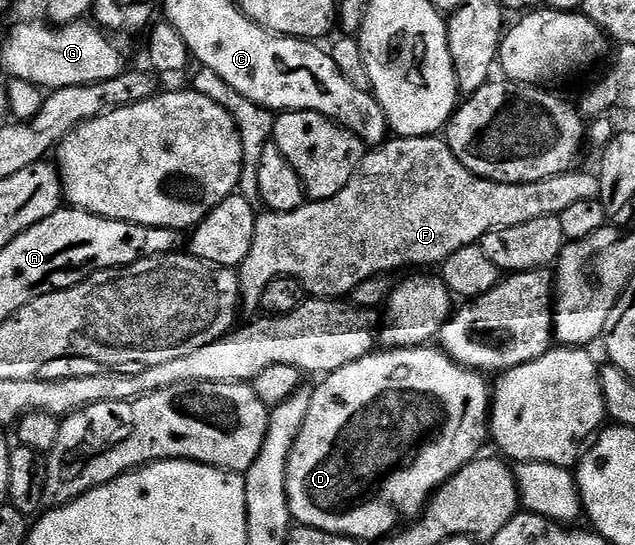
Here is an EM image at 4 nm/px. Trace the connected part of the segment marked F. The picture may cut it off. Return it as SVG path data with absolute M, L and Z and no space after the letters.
M439 135L401 136L399 138L389 139L387 142L373 147L365 155L364 161L361 162L356 173L352 175L350 182L346 182L346 186L341 192L334 194L334 198L305 202L303 206L293 212L270 212L264 210L257 215L256 225L254 226L254 240L250 242L250 252L246 254L246 258L241 262L238 269L240 278L240 302L243 311L253 311L252 313L255 313L260 306L262 290L266 290L266 286L270 286L270 282L274 282L274 278L278 278L279 276L294 278L304 287L305 293L309 297L344 298L352 293L354 286L358 286L358 282L366 282L371 276L392 274L395 268L408 268L411 264L436 264L436 266L440 266L443 265L446 258L450 258L450 254L454 254L471 244L479 244L480 239L487 232L492 232L496 228L522 226L522 222L531 222L534 218L546 218L547 216L559 217L562 214L562 210L567 210L571 204L582 202L585 198L599 200L599 175L592 173L591 176L588 172L580 171L563 172L557 176L551 176L545 180L530 182L529 184L499 184L493 180L476 176L470 170L466 170L466 166L462 166L462 162L458 162L458 158L450 150L447 139L441 138Z

